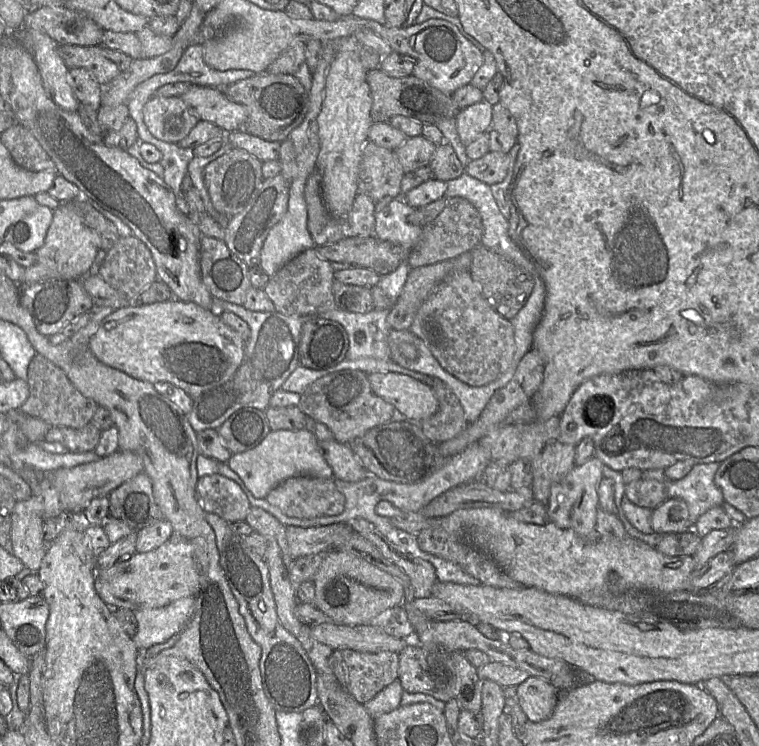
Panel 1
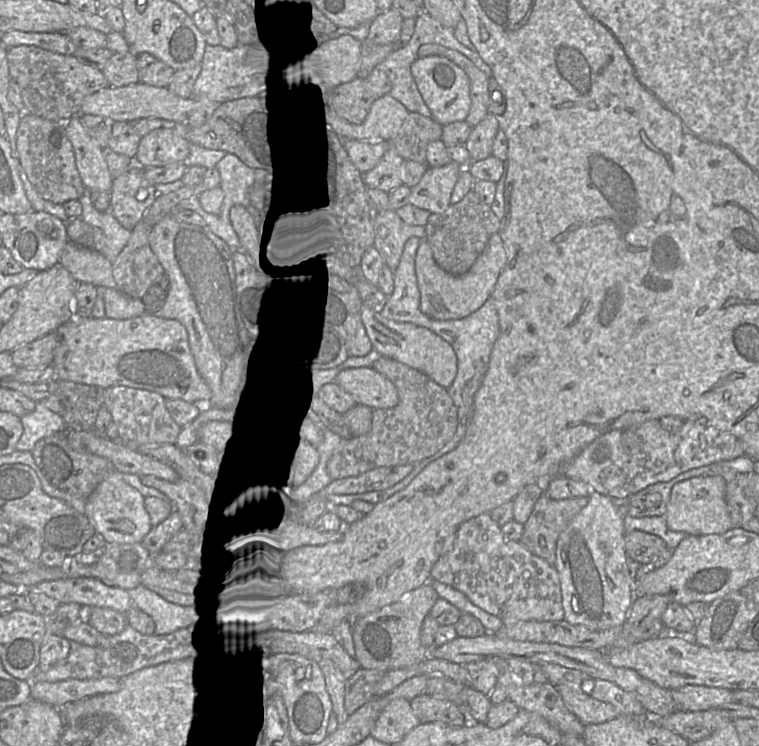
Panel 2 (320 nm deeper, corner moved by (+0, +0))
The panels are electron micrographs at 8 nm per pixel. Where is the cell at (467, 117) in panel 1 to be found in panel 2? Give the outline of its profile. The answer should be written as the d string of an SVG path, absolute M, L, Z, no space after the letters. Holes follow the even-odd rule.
M454 161L442 167L428 168L419 183L410 189L408 204L431 214L443 213L450 205L452 191L463 168L465 167Z

